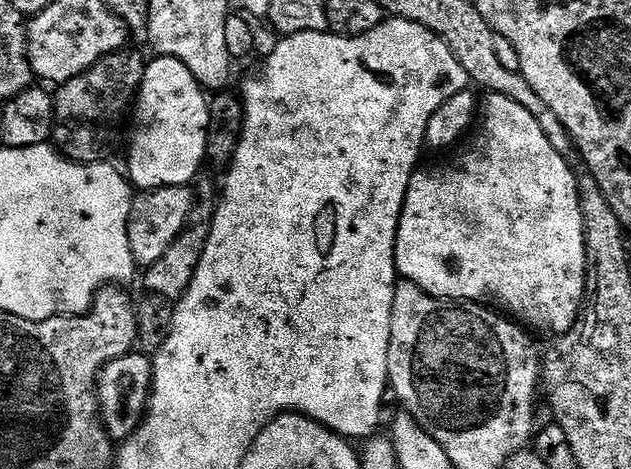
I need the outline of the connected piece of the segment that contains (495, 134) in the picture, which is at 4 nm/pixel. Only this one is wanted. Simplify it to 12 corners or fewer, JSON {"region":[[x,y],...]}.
{"region":[[478,104],[412,173],[396,271],[565,336],[586,300],[578,176],[526,106]]}

